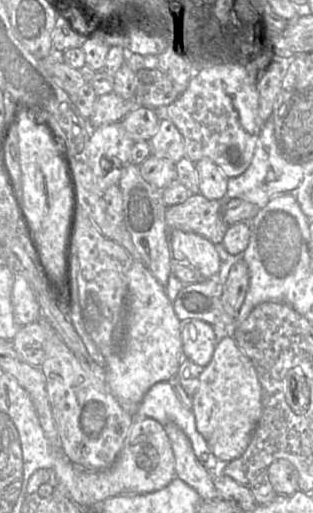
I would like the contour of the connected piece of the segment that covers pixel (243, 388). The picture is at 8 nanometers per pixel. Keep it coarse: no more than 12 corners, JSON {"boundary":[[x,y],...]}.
{"boundary":[[232,336],[192,396],[196,428],[222,462],[243,455],[261,386]]}

